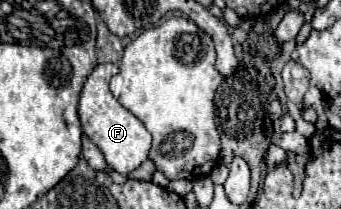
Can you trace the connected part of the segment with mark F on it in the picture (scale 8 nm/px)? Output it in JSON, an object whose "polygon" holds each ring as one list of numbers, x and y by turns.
{"polygon":[[97,64,93,72,87,76,81,98,79,98,79,118,83,134,87,134,103,152,107,164,117,170,119,174,129,174,141,166,141,162,149,156,151,150,151,134,147,128,129,112,125,110,117,98,109,90,109,80,119,72,117,64]]}

